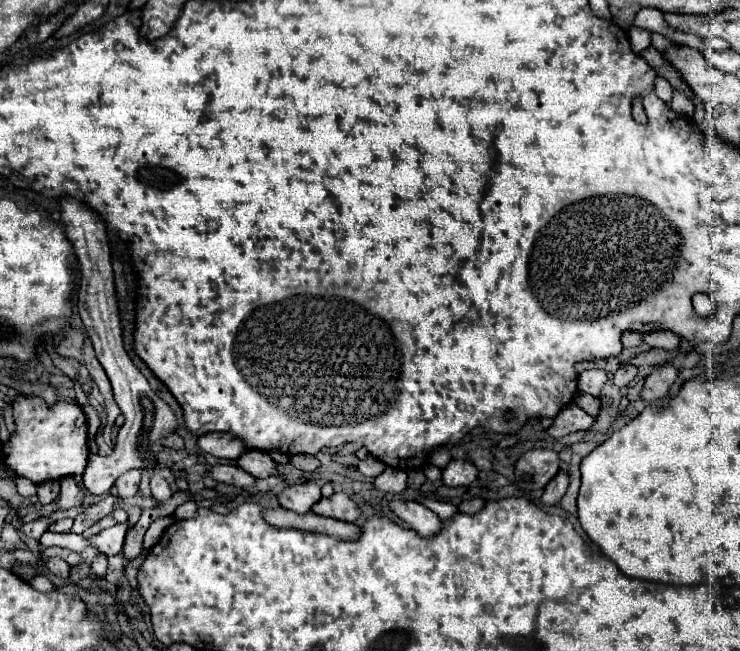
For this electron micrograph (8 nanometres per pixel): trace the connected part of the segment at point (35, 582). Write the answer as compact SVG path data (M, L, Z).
M37 575L29 581L29 584L36 590L40 592L52 592L56 590L57 587L51 583L46 577L42 575Z

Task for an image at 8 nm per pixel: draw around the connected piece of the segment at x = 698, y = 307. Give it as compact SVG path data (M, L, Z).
M694 294L692 304L696 314L701 317L712 316L712 314L714 314L714 310L716 310L714 302L712 302L712 300L710 300L710 296L706 296L706 294Z

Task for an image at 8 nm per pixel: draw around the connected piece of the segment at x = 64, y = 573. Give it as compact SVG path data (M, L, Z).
M52 558L48 564L46 564L46 568L54 574L54 576L58 576L58 578L70 578L70 566L68 566L68 562L64 562L62 558Z

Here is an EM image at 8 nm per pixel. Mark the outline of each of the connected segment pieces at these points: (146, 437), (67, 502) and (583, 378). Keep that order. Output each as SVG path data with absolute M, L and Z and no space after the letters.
M62 200L62 224L66 230L68 240L74 246L80 272L82 272L82 282L80 282L80 292L78 292L78 312L84 322L84 328L94 344L96 356L106 370L114 398L126 418L126 424L118 432L118 442L116 448L110 456L96 456L90 454L88 466L82 474L82 488L90 494L104 494L114 486L114 480L130 470L130 468L148 468L150 462L158 456L162 450L162 436L172 434L176 430L176 416L168 408L164 400L156 396L156 392L150 388L148 380L140 374L140 370L132 364L128 358L124 346L122 346L122 336L120 336L120 320L118 320L118 300L116 300L116 288L114 288L114 274L112 274L112 262L110 262L110 248L108 248L108 236L106 236L106 226L96 216L88 206L82 206L78 200Z
M66 476L60 480L60 510L66 510L66 508L74 508L74 506L80 506L82 504L82 496L84 496L84 490L80 486L76 486L74 478L72 476Z
M585 370L578 376L578 389L581 390L581 392L600 398L601 390L606 381L607 375L604 370Z

